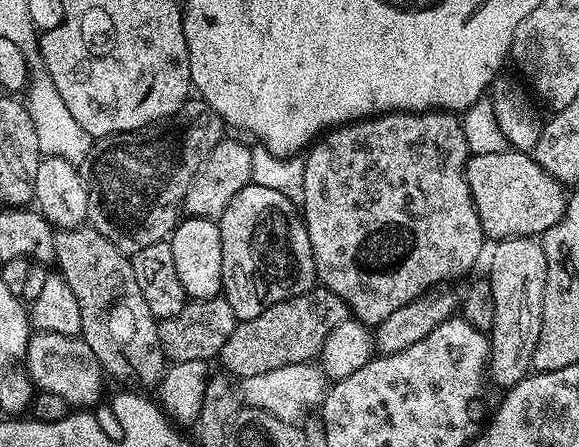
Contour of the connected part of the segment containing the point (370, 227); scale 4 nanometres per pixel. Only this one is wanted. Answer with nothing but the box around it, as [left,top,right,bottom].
[302,111,486,327]

